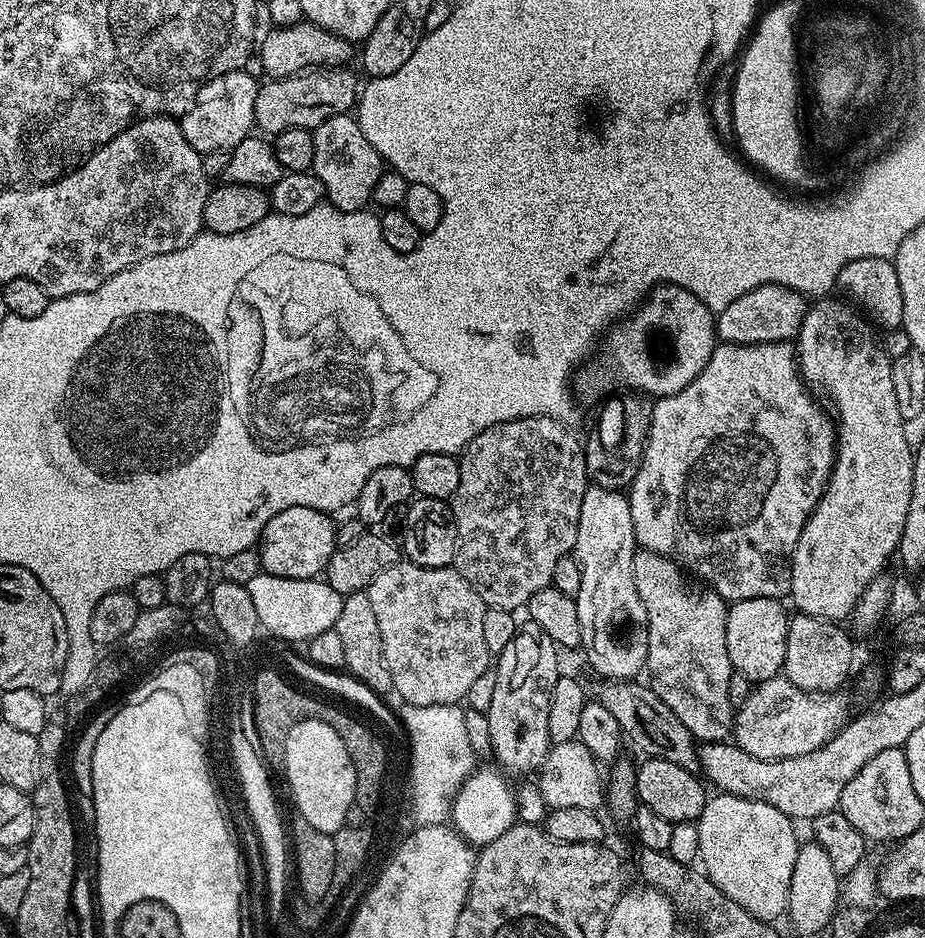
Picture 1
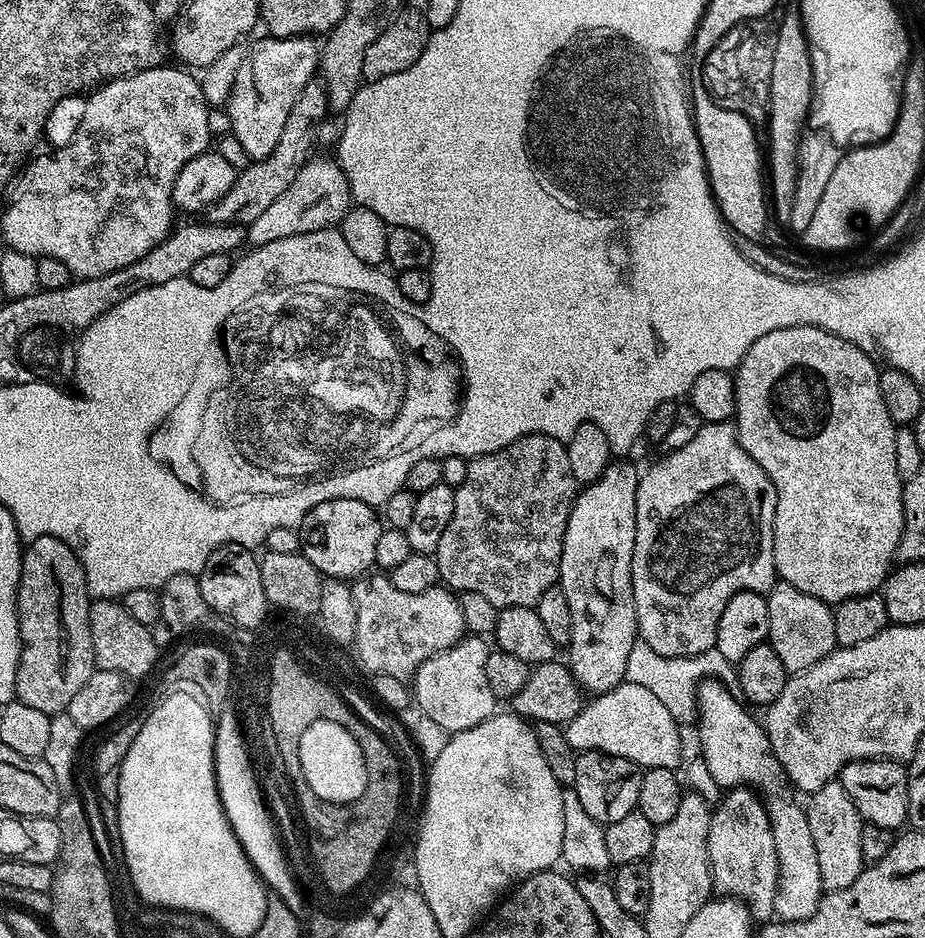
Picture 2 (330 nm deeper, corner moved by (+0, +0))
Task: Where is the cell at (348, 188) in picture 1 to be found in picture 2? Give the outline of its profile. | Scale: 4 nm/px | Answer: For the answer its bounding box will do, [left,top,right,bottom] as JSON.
[247,158,353,246]

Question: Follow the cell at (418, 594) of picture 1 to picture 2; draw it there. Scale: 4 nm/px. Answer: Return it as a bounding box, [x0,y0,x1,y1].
[351,574,466,682]

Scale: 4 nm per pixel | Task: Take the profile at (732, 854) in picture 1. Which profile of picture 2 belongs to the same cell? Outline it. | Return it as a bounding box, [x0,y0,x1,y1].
[696,679,826,921]

